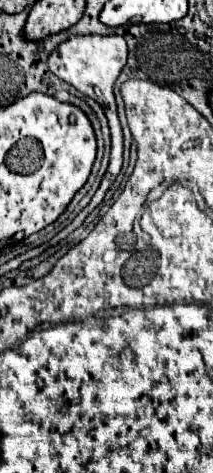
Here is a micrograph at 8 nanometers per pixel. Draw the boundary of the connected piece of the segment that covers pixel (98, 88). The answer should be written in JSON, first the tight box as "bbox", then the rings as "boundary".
{"bbox":[47,34,127,206],"boundary":[[[75,34],[71,38],[67,38],[65,42],[61,42],[49,56],[47,64],[49,64],[49,70],[61,78],[63,82],[75,86],[79,92],[91,96],[95,102],[101,104],[101,108],[105,110],[105,116],[109,120],[109,128],[111,128],[111,160],[109,160],[109,168],[103,176],[103,182],[101,186],[97,188],[93,200],[95,200],[95,206],[103,200],[105,192],[111,188],[111,184],[115,182],[119,170],[121,170],[121,164],[123,164],[123,132],[121,132],[121,124],[119,124],[119,118],[117,118],[117,102],[115,102],[115,94],[113,94],[113,86],[115,86],[115,80],[119,76],[119,72],[123,70],[127,62],[127,44],[123,40],[123,36],[119,34],[109,34],[109,36],[99,36],[99,34]]]}

